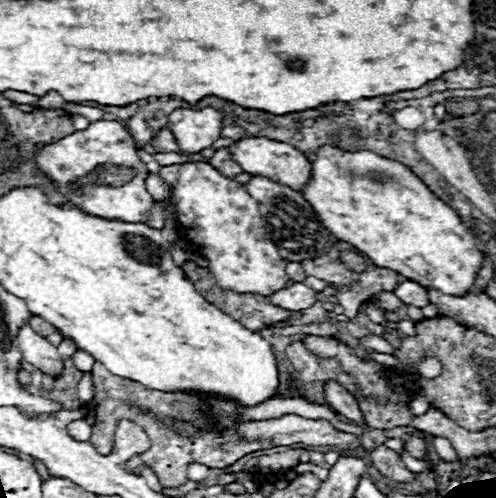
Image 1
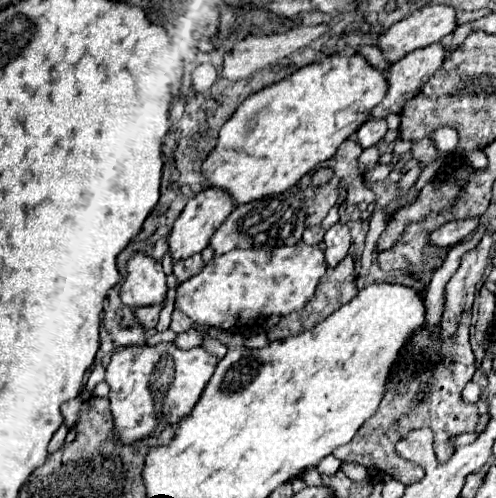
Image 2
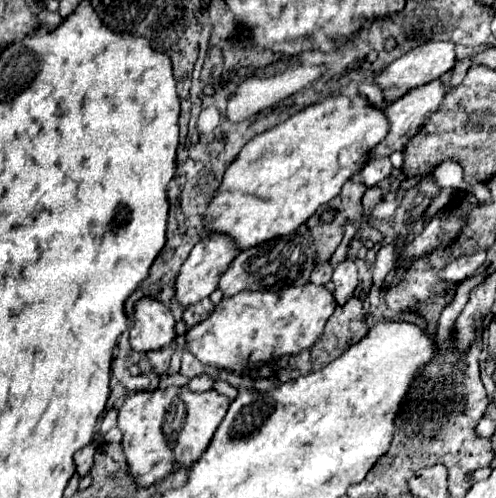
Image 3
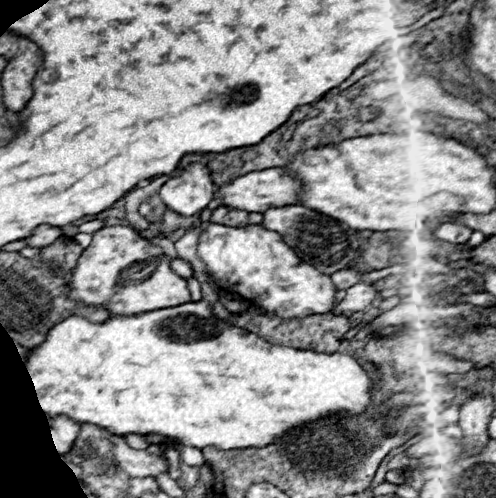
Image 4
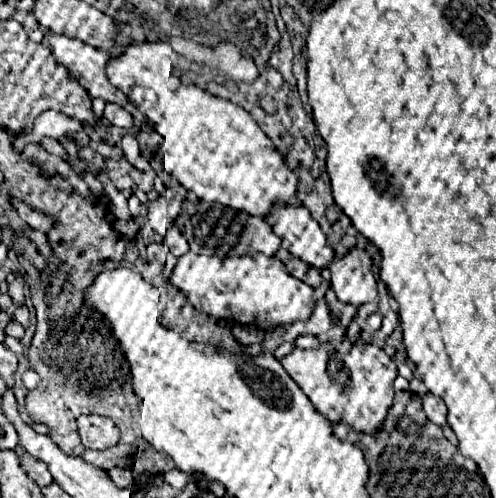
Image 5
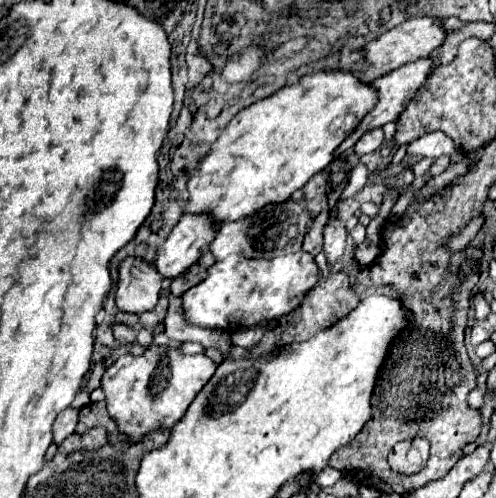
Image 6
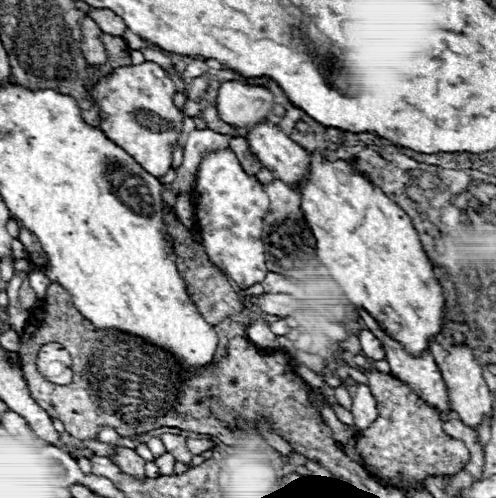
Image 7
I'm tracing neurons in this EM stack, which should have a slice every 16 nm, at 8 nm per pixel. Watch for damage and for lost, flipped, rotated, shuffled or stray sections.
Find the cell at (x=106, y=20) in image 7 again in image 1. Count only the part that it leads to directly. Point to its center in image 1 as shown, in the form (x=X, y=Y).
(x=53, y=100)

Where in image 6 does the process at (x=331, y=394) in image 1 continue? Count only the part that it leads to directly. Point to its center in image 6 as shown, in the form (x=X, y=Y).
(x=457, y=243)

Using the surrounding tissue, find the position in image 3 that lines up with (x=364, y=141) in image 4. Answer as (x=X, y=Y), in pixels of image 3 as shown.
(x=237, y=164)

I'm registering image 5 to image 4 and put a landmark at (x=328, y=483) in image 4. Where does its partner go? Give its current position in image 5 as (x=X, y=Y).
(x=61, y=379)

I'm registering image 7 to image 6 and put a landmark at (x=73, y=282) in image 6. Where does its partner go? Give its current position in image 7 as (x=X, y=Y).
(x=251, y=40)

